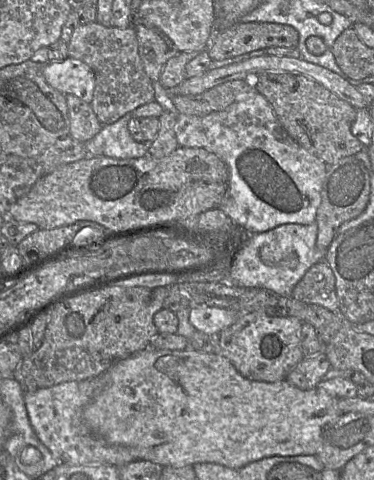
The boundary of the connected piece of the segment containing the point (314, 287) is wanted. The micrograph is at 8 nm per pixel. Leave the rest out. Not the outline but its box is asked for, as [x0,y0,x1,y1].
[292,260,338,312]

